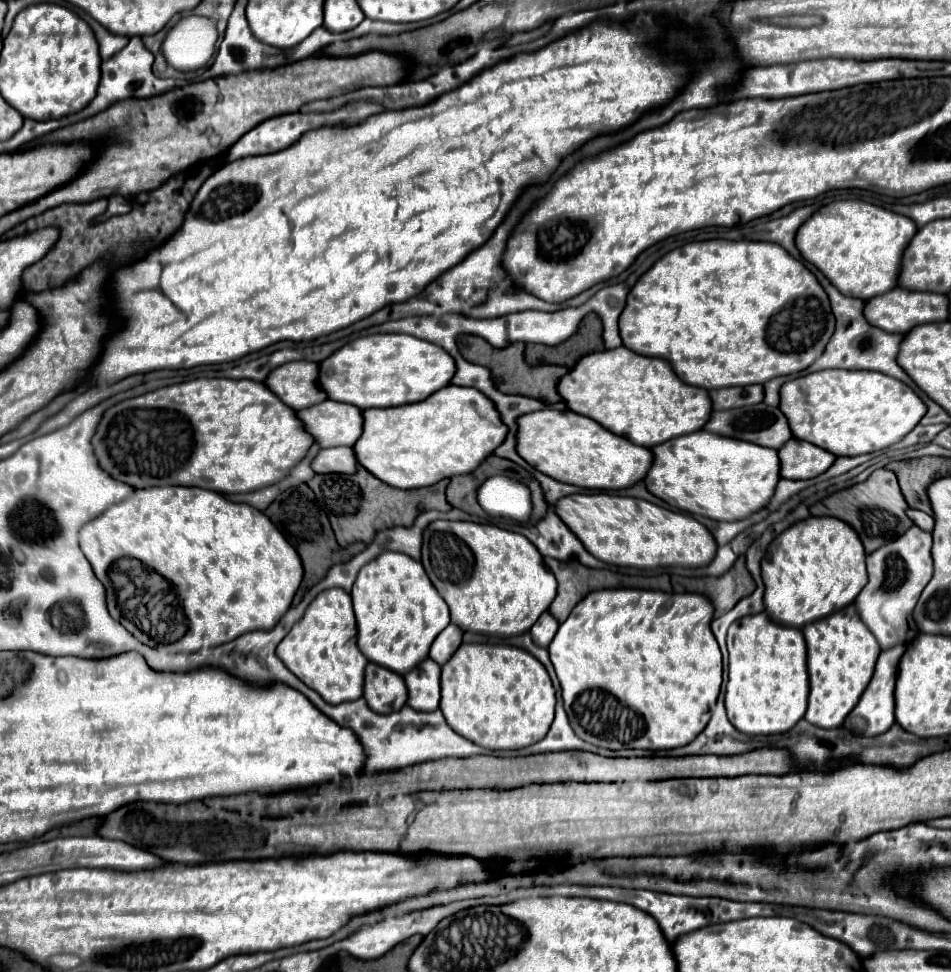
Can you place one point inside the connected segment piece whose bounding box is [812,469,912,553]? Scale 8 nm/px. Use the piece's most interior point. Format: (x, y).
(875, 509)

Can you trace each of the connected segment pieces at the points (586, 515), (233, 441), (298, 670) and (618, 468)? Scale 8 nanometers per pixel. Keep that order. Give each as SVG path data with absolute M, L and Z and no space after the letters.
M608 493L568 495L556 501L556 515L578 537L584 549L596 559L636 569L656 567L704 567L716 555L716 541L710 531L690 515L670 511L644 499L620 497Z
M192 379L192 381L184 381L178 385L170 385L170 387L160 387L156 391L144 393L140 397L134 399L126 399L120 401L116 405L112 405L110 409L104 411L96 433L92 437L92 447L94 447L94 455L98 459L100 469L104 469L112 479L122 481L134 489L146 489L146 487L154 487L154 485L184 485L184 487L202 487L202 489L210 489L216 493L250 493L268 485L274 485L278 481L282 481L290 469L306 455L308 447L312 445L312 437L308 437L308 433L304 433L304 427L296 421L296 413L286 407L268 387L264 387L258 381L250 381L250 379Z
M344 589L322 591L306 609L304 617L280 641L276 655L310 689L328 703L346 703L362 697L364 667L368 659L356 645L356 621L352 597Z
M534 411L516 419L516 453L536 471L584 489L624 489L644 479L652 453L574 411Z

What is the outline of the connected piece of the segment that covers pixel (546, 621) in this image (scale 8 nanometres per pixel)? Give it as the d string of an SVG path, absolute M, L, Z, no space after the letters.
M544 613L544 617L540 617L540 621L536 621L536 625L532 625L530 635L532 635L532 641L536 641L536 645L548 647L550 641L554 639L556 631L558 631L558 621L550 613Z

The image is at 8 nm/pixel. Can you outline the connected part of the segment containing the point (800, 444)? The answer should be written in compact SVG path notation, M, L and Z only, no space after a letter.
M788 441L780 451L780 475L784 479L812 479L822 475L836 457L808 441Z

